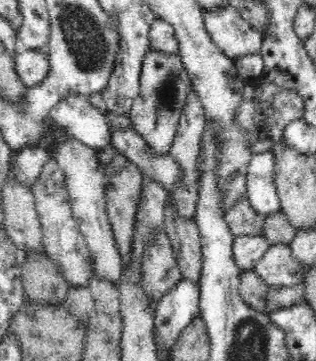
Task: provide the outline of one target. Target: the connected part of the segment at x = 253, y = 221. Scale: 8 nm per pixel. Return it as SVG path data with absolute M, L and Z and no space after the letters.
M241 197L225 213L225 219L234 237L238 235L259 235L264 224L263 216L260 216L247 197Z

